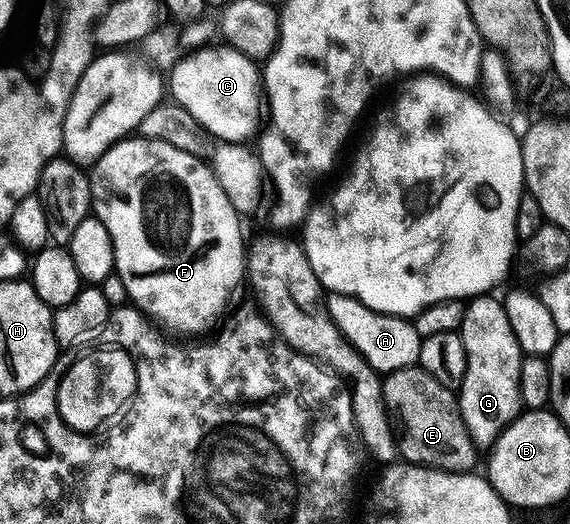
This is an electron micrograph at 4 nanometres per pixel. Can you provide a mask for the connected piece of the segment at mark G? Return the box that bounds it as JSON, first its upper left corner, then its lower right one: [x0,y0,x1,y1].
[457,294,523,449]

